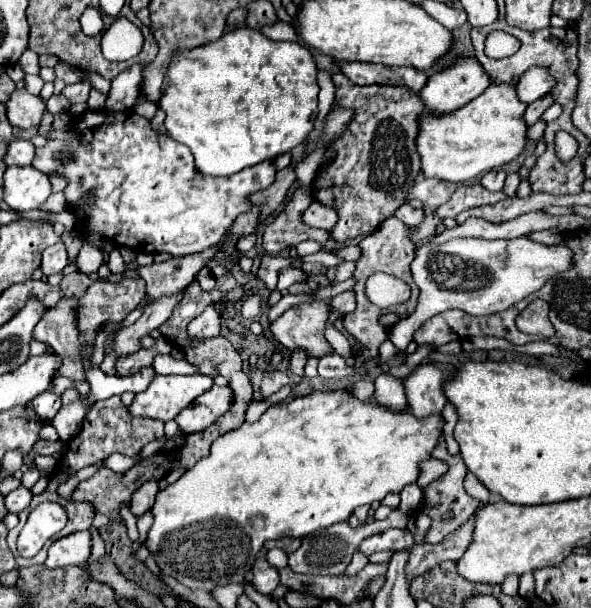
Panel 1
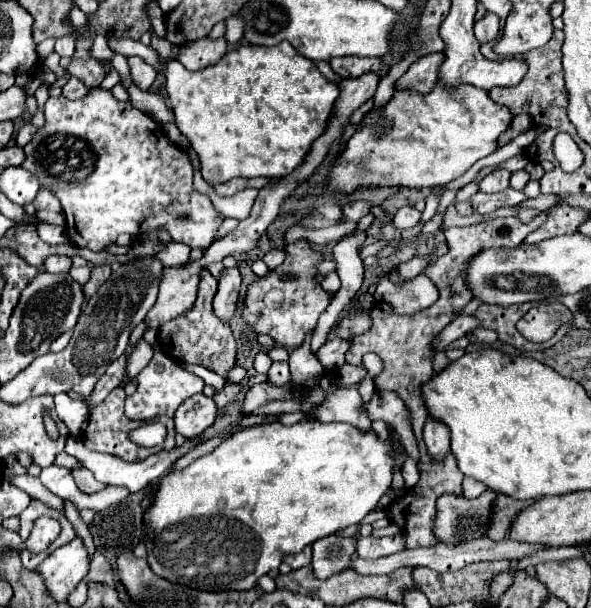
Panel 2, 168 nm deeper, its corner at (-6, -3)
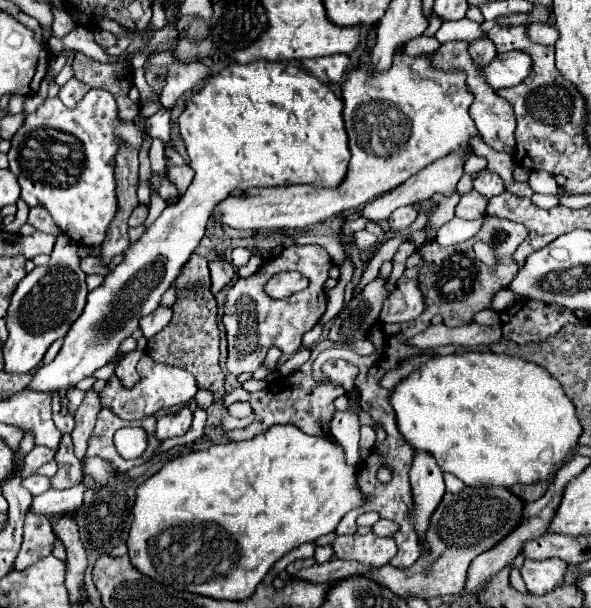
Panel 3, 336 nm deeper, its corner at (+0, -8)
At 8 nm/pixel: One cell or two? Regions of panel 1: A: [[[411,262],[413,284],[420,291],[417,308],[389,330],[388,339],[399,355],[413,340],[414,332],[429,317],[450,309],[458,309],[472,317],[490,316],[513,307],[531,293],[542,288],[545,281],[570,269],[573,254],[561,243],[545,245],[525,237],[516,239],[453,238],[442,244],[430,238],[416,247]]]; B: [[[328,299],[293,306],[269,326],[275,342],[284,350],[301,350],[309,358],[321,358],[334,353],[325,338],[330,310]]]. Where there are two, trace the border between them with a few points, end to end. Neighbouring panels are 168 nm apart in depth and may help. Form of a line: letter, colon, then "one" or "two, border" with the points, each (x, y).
A: one
B: one

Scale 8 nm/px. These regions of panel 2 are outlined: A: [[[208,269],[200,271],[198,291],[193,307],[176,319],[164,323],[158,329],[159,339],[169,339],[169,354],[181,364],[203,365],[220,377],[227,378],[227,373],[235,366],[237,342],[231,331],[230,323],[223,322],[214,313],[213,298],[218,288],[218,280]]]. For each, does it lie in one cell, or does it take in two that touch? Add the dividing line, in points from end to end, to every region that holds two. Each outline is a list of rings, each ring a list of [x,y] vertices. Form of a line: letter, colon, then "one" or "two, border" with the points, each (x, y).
A: one

